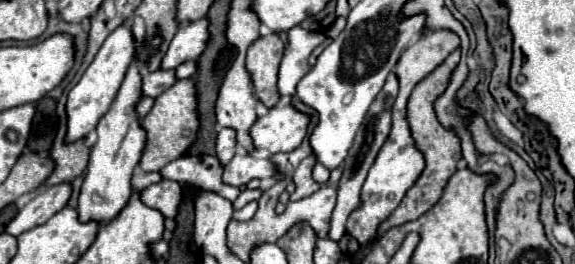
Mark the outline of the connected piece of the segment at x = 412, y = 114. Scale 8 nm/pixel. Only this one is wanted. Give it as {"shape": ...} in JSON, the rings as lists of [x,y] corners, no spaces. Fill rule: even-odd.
{"shape":[[[457,48],[455,52],[451,52],[451,54],[445,58],[443,64],[439,64],[427,78],[423,78],[423,80],[415,86],[415,90],[413,90],[413,94],[411,94],[411,98],[409,98],[409,106],[407,106],[409,126],[411,126],[411,130],[413,130],[413,138],[415,138],[415,142],[417,142],[417,148],[425,154],[427,166],[425,166],[423,174],[419,176],[419,180],[413,184],[413,188],[409,188],[409,192],[405,194],[403,202],[401,202],[401,204],[393,210],[393,214],[379,226],[379,234],[387,232],[387,230],[393,228],[393,226],[405,224],[405,222],[409,222],[409,220],[417,220],[417,218],[423,216],[427,210],[431,210],[431,208],[439,202],[439,198],[441,198],[441,194],[443,194],[443,190],[445,190],[449,178],[457,172],[457,162],[463,158],[463,156],[461,156],[461,140],[459,140],[459,136],[457,136],[453,130],[441,126],[441,122],[437,120],[433,102],[435,102],[435,100],[445,92],[445,88],[449,86],[451,74],[453,74],[453,70],[457,68],[459,58],[461,58],[461,48]]]}

